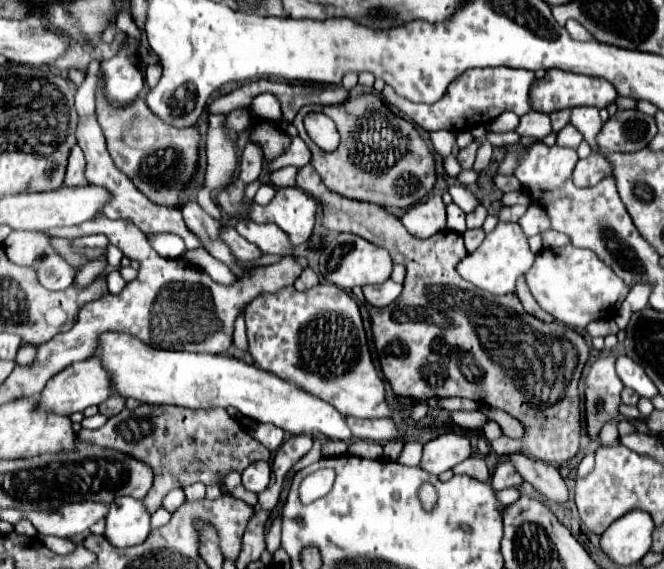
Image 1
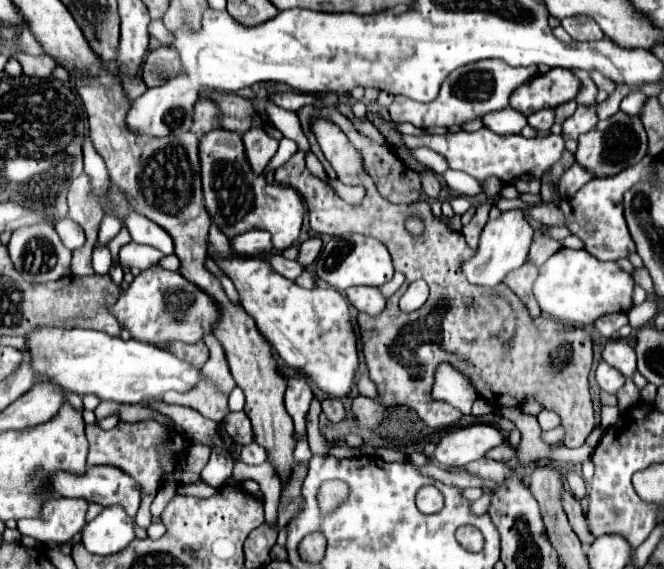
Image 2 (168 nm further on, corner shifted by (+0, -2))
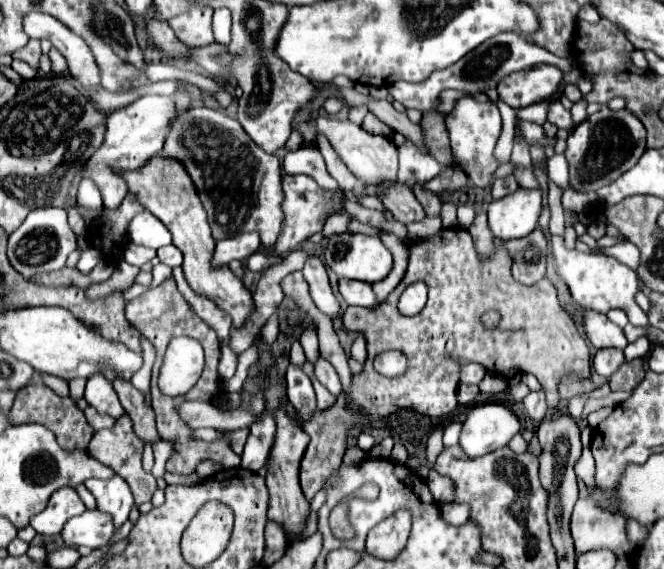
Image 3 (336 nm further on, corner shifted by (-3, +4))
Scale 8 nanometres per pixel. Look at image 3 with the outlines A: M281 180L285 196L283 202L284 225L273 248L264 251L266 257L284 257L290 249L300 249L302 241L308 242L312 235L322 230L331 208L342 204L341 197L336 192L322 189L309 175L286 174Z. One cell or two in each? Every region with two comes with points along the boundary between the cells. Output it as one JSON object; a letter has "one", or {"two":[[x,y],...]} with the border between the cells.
{"A":"one"}

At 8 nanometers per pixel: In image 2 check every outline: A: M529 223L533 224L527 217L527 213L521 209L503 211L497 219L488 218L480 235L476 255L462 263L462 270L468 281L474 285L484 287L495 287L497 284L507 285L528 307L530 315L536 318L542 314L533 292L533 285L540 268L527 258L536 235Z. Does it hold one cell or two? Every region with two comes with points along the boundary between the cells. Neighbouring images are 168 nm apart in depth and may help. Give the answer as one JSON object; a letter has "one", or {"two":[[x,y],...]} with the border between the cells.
{"A":{"two":[[527,260],[511,270],[502,279],[502,283]]}}

